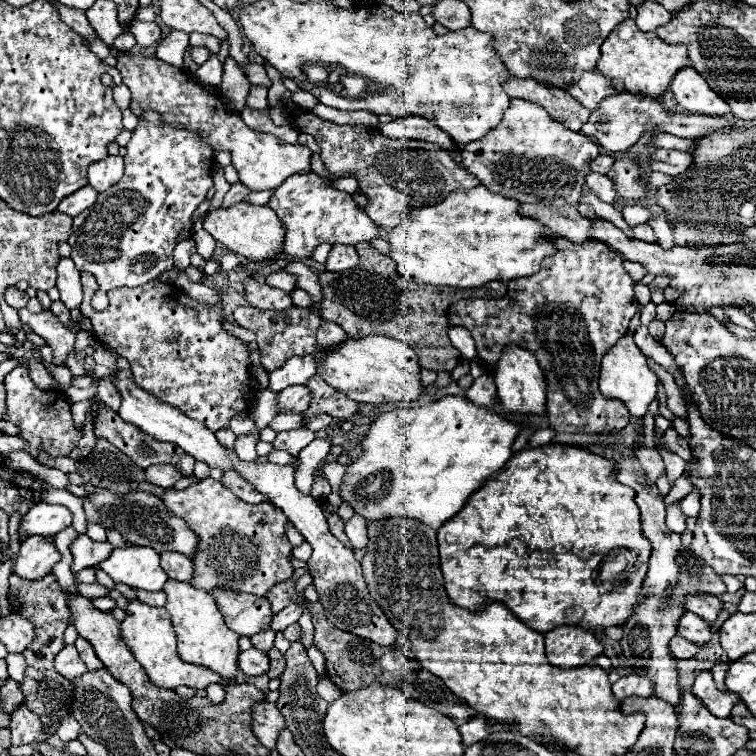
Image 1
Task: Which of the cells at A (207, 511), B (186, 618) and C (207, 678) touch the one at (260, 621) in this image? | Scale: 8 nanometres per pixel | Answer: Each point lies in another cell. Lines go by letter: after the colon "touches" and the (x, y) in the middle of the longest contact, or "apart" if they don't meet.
A: touches (238, 592)
B: touches (223, 616)
C: apart

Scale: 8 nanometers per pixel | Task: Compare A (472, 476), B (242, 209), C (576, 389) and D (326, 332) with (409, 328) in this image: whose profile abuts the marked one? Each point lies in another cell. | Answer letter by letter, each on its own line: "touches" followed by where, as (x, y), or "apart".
A: apart
B: apart
C: touches (454, 303)
D: touches (337, 323)

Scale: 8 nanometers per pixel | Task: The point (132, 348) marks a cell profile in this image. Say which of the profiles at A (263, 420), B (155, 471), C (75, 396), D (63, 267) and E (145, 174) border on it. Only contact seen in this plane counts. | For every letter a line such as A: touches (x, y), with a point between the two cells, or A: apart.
A: touches (253, 400)
B: apart
C: apart
D: touches (82, 289)
E: touches (131, 286)

